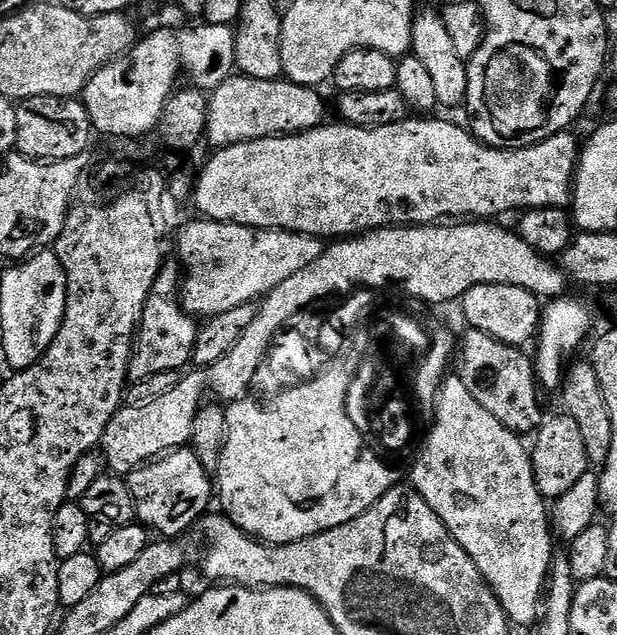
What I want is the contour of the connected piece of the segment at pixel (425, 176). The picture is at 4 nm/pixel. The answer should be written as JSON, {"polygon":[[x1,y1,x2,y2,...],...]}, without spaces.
{"polygon":[[409,117,404,123,384,125,382,129,361,129,351,127,348,123,335,121,335,124,314,127,311,131,300,131,297,135,276,135,273,139,251,139,247,143,235,143,214,152,215,156,208,161,193,183,193,200,200,216,204,219,215,219,218,223,240,223,246,227,265,227,273,231,296,231,302,235,328,237,354,237,364,231,375,231,379,227,392,225,435,225,442,215,448,215,451,221,491,221,495,214,503,215,506,211,522,212,524,209,537,207,566,208,573,199,575,186,575,169,579,165,581,154,580,140,571,136,570,130,549,137,532,147,516,151,501,151,498,147,489,147,475,138,466,126,458,127,455,123,446,123,435,117]]}

